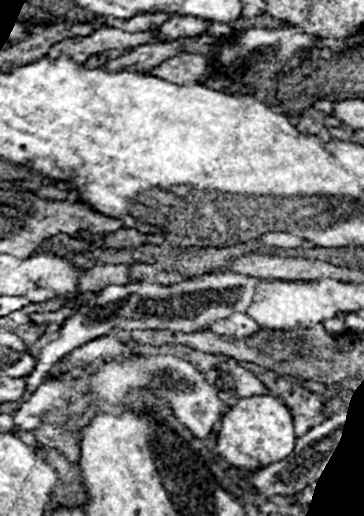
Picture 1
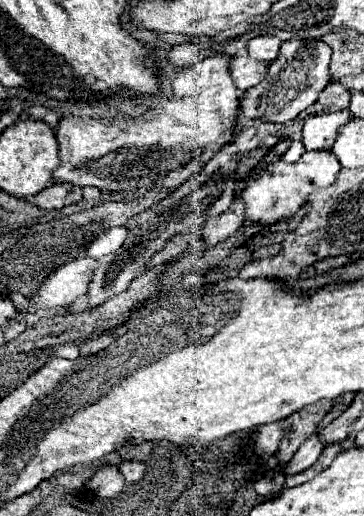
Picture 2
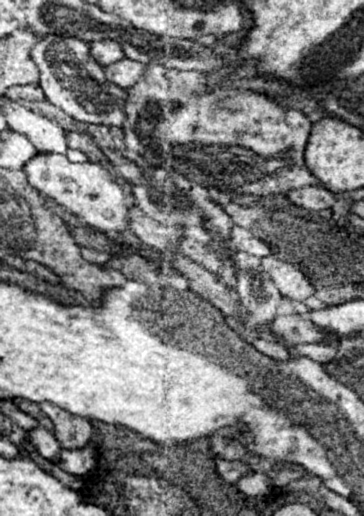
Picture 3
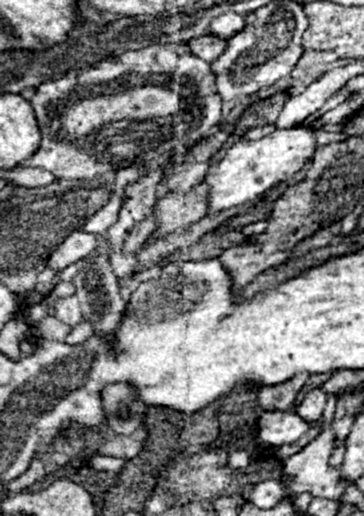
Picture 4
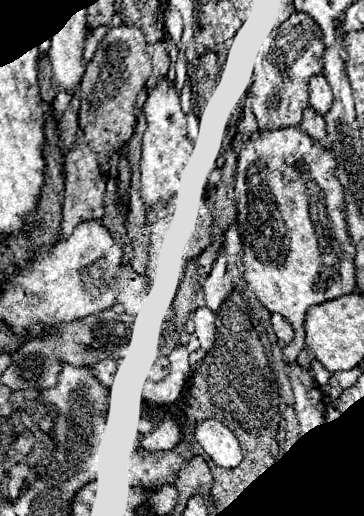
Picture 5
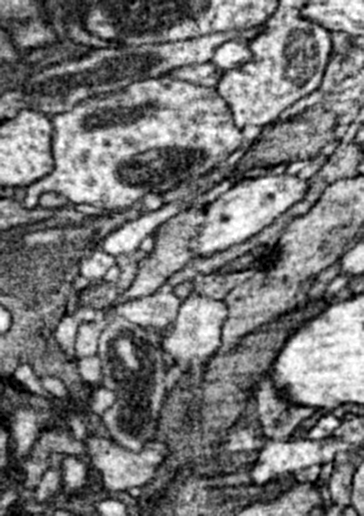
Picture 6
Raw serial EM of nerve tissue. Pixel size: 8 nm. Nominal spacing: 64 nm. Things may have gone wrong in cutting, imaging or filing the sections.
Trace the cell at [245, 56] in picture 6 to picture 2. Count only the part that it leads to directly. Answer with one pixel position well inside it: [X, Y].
[263, 49]

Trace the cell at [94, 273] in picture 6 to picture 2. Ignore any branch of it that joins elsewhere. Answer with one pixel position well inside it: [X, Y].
[63, 288]

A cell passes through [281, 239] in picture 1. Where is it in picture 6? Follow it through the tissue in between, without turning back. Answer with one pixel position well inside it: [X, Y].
[90, 368]

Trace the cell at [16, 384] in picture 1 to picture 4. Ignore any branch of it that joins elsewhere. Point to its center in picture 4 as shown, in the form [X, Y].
[208, 47]

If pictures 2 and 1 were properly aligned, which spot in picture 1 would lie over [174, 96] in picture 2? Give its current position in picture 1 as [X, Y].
[93, 411]

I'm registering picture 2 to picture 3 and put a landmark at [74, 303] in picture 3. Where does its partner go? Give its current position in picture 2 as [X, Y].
[289, 303]

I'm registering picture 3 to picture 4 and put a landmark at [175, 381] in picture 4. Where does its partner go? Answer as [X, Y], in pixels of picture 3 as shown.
[179, 407]

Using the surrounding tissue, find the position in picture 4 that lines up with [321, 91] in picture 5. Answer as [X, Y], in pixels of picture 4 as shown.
[220, 24]

